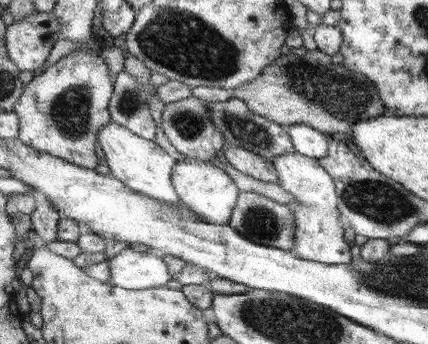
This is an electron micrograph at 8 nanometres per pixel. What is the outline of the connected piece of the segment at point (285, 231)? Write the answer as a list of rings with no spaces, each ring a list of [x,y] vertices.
[[[241,192],[229,226],[258,244],[289,251],[297,246],[296,216],[294,216],[293,208],[278,204],[278,202],[258,195],[256,192]]]

